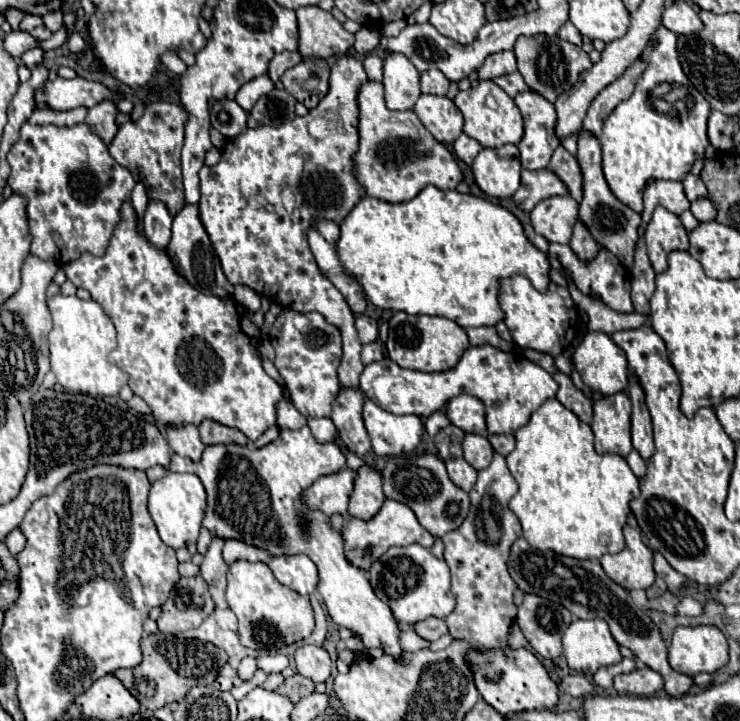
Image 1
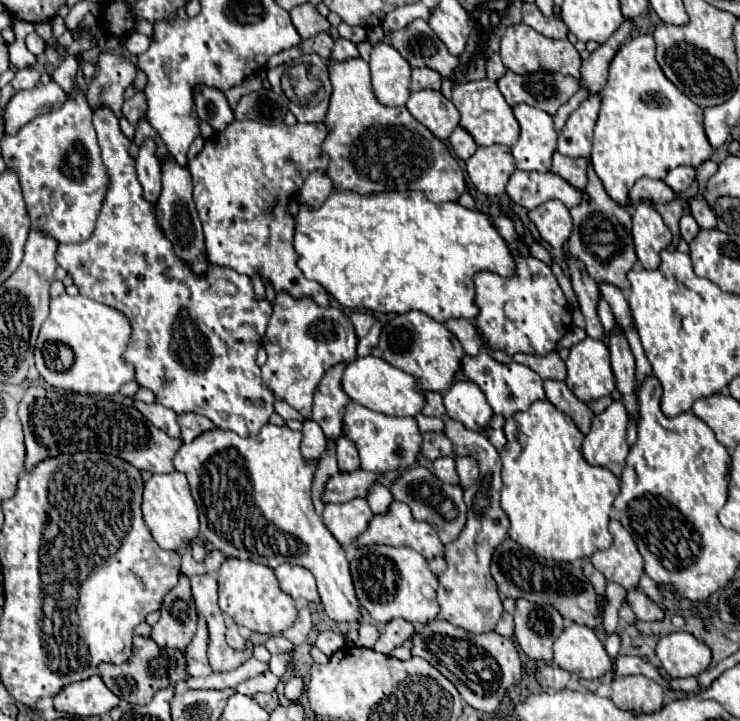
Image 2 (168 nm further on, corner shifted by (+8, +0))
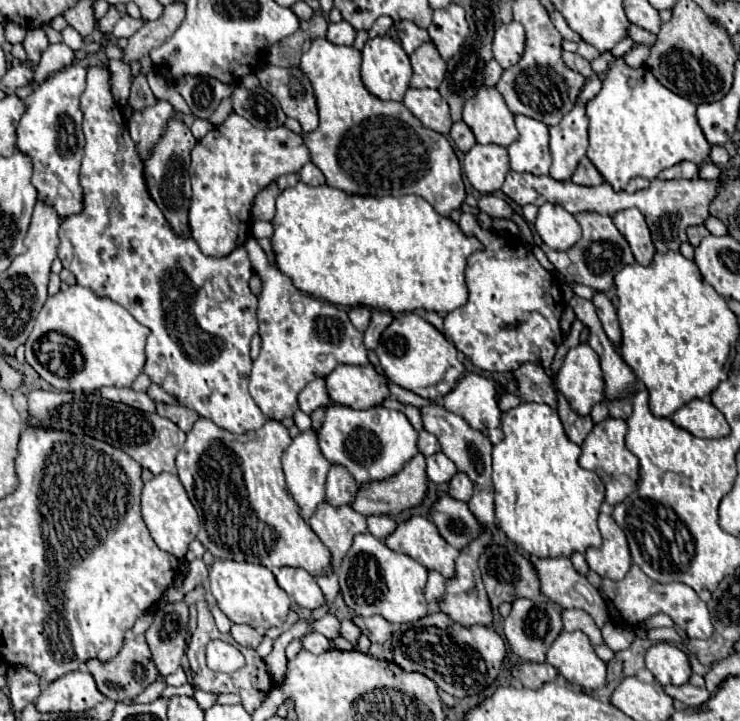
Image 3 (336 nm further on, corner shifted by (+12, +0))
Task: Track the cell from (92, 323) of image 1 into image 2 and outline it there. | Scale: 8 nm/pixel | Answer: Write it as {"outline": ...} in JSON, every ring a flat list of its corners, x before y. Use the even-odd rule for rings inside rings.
{"outline":[[64,293,56,299,50,299,50,315,42,323,34,351,36,369,54,389,88,395,112,395,124,383,134,379,132,363,126,363,122,357,130,335,130,319,124,313,80,293,74,297],[64,347,72,347,74,351,74,361,70,367,66,367,66,361,60,355,60,349]]}

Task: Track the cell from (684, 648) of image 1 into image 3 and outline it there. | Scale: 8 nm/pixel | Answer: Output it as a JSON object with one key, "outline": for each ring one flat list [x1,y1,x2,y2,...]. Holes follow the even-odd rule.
{"outline":[[660,641,646,651,646,667,652,671,658,683,684,685,692,675,688,655,672,643]]}

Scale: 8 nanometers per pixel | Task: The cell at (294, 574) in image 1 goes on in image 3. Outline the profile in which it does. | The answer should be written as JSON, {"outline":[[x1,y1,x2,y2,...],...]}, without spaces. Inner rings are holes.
{"outline":[[282,567,276,573,278,585,300,605,306,609,316,609,324,603,324,595,310,573,296,567]]}

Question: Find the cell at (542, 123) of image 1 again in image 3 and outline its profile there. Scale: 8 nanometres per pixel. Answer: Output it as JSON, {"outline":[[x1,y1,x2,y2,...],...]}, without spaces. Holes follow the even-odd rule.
{"outline":[[516,115,516,127,518,127,518,141,508,147,510,153,510,169,518,173,532,173,532,175,548,175,552,165,552,155,548,147,548,127,532,117]]}

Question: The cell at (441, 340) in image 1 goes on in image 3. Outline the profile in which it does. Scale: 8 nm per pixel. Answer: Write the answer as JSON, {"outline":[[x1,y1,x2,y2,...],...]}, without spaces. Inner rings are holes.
{"outline":[[406,313,396,317,384,329,376,355,386,377,392,383,434,401,442,399,464,373,464,365,458,361,456,347,448,343,446,337,418,313]]}

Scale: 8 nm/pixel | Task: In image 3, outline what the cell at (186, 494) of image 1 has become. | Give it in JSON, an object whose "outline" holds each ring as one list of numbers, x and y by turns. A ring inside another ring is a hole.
{"outline":[[160,473,152,481,144,483,144,489,141,494,141,515,160,549,166,553,184,559,188,543,196,539,198,533,198,513,194,505,190,503,178,475,174,473]]}

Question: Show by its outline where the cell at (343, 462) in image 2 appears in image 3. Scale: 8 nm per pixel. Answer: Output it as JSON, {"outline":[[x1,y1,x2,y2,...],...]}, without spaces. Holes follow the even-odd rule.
{"outline":[[334,463,328,471,328,481,326,481,326,499,332,505,344,505,350,503,356,495,356,483,352,479,352,475,348,475,346,467,340,467,338,463]]}

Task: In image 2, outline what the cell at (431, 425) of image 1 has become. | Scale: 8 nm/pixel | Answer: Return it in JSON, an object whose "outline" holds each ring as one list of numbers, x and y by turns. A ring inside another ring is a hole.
{"outline":[[428,393,428,395,424,395,422,413,426,417,444,417,446,409,444,409,444,403,442,403,442,395,440,393]]}

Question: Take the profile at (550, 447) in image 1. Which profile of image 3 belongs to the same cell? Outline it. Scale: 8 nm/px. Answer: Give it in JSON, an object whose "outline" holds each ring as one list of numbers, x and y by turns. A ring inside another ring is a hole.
{"outline":[[520,403,504,415,502,431,504,439,492,451,492,481,496,523,506,537,540,559,602,547,596,521,604,503,604,483,594,471,578,465,578,445,564,433,556,409,546,403]]}

